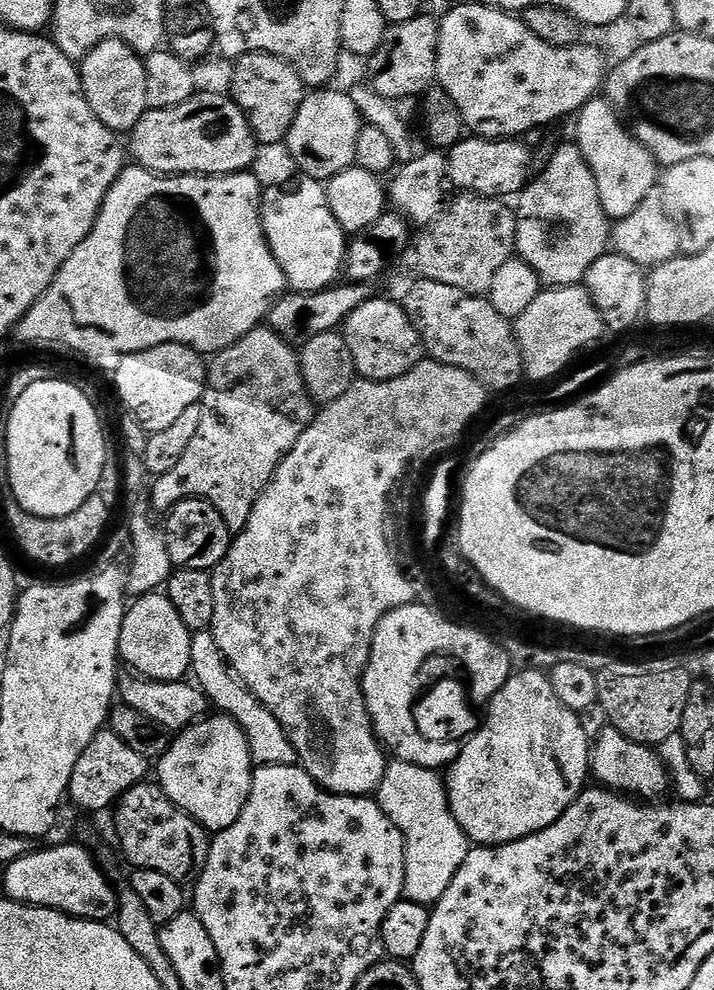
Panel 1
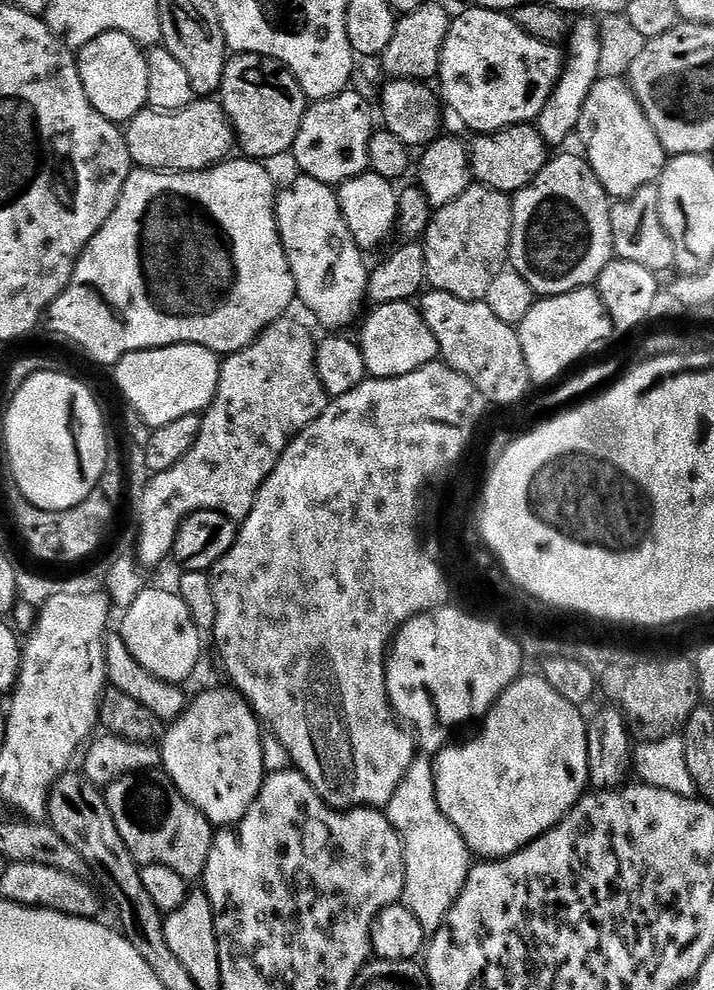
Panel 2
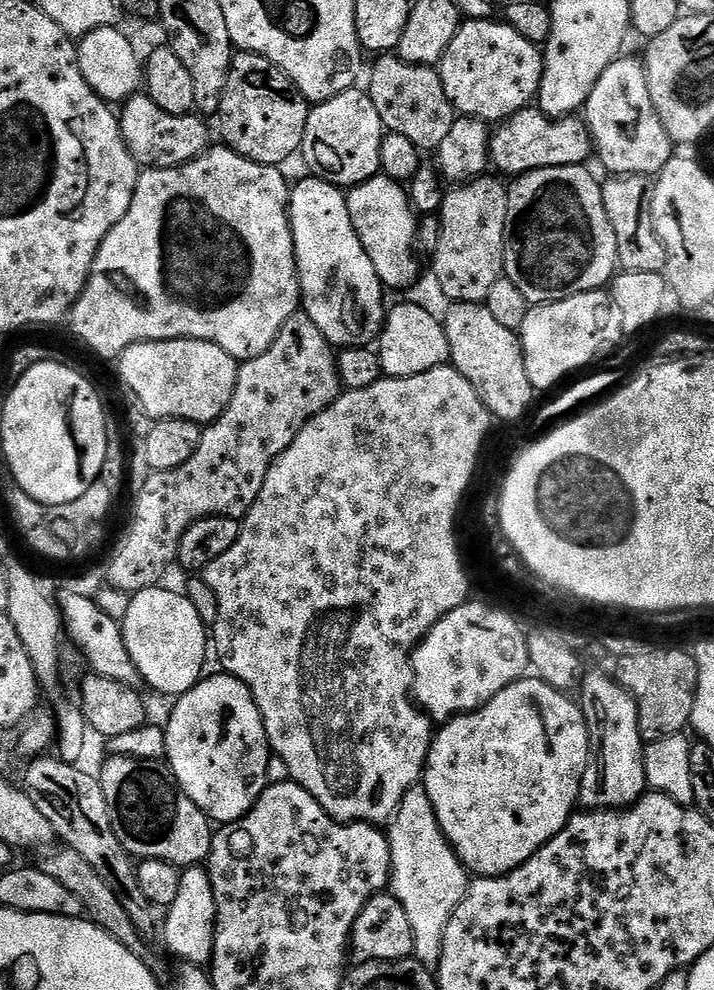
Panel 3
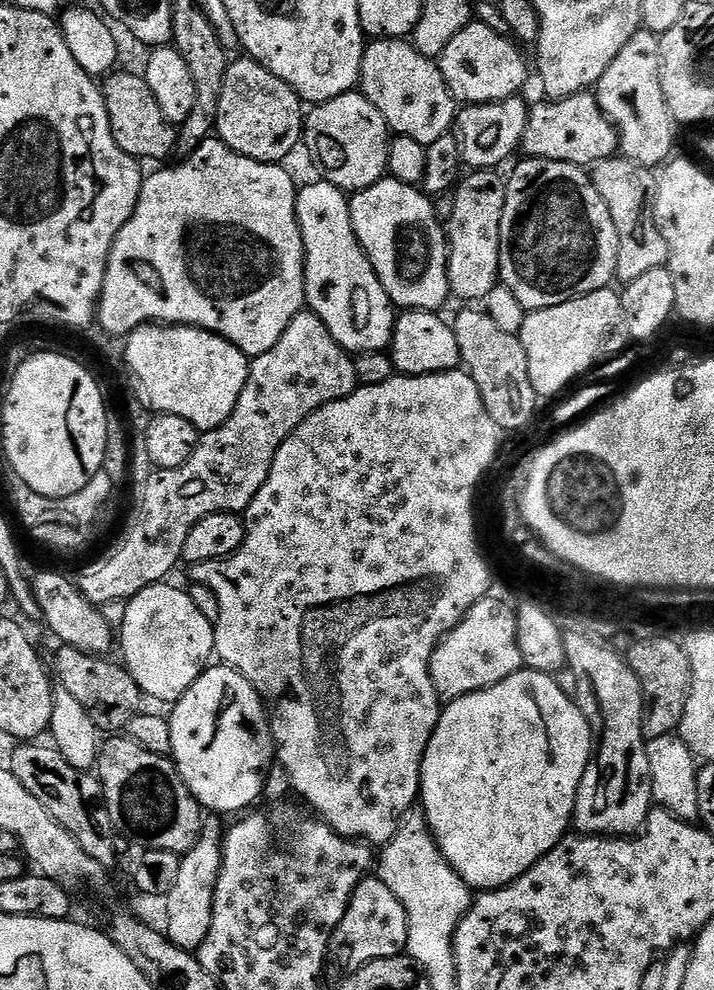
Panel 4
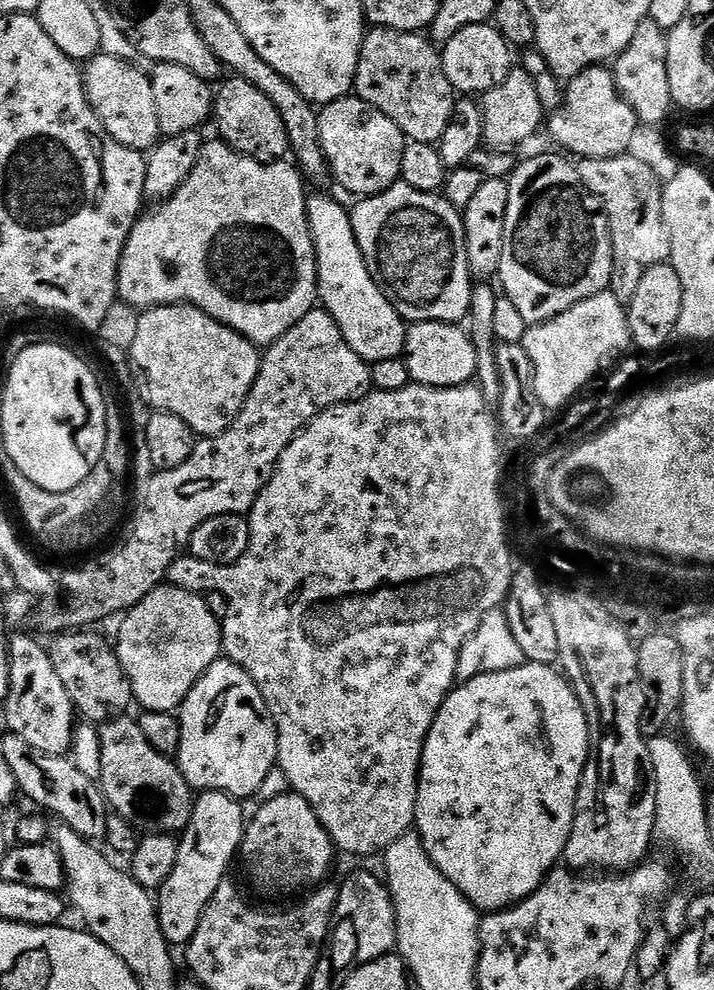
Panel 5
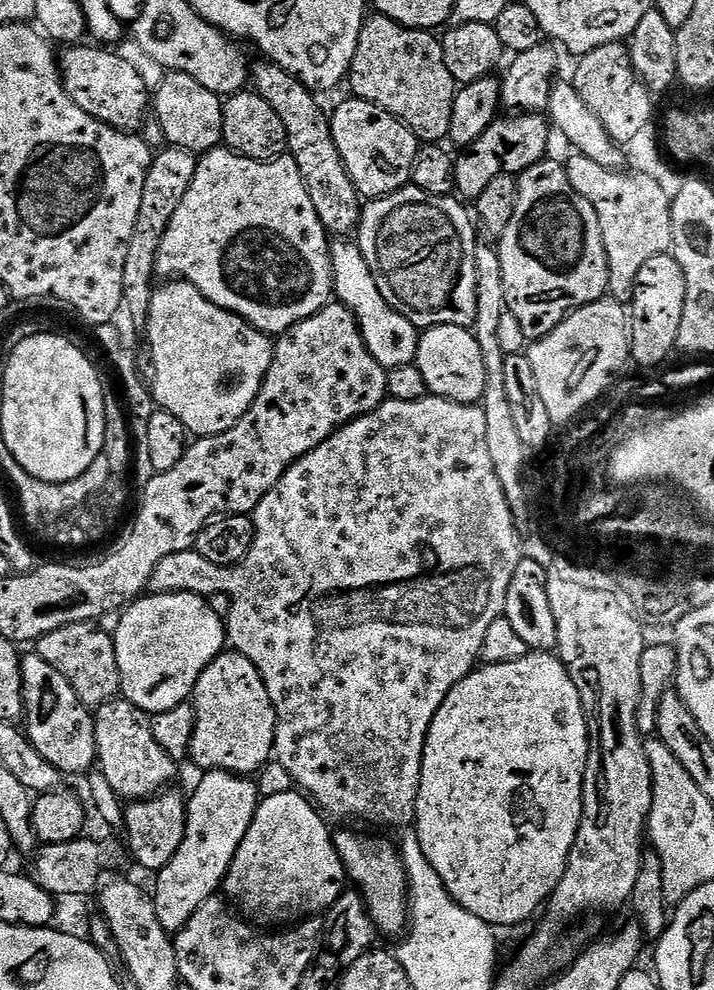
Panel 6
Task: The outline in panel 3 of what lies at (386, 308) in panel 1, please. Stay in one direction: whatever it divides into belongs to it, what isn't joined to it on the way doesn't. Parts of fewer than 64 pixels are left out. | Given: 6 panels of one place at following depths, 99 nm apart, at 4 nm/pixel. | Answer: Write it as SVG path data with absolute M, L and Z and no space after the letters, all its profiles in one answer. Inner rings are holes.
M396 304L387 309L374 350L380 356L381 373L389 380L397 380L445 367L449 363L450 342L446 342L446 330L439 315L427 312L420 304Z

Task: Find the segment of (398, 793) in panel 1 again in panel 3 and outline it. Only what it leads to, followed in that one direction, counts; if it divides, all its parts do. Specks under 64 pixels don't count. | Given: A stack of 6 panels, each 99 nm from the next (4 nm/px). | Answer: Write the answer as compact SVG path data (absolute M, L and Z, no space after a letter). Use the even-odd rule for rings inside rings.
M422 786L412 788L402 798L387 825L386 835L392 855L391 895L402 902L402 910L406 910L406 918L410 918L415 959L434 970L442 958L442 938L446 934L446 926L458 902L462 902L466 894L470 873L442 834L434 806Z

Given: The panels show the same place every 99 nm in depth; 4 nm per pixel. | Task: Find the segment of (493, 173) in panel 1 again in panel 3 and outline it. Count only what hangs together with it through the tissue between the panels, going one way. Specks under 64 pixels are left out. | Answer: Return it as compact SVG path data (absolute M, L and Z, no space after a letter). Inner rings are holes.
M536 106L518 110L497 128L500 129L492 132L492 140L488 144L488 158L491 167L497 168L495 171L504 178L524 176L528 172L554 166L583 165L584 159L594 152L592 136L583 119L576 116L549 118Z

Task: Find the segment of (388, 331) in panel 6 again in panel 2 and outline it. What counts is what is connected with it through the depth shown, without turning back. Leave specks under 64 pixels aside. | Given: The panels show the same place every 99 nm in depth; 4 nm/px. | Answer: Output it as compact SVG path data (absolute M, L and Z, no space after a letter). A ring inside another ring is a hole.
M303 174L297 177L289 188L281 187L276 198L276 225L286 258L290 262L290 270L294 274L296 295L299 303L304 303L316 315L317 322L328 328L324 330L348 330L344 328L350 327L352 323L355 325L365 311L370 268L364 265L365 253L354 242L346 226L337 189Z

